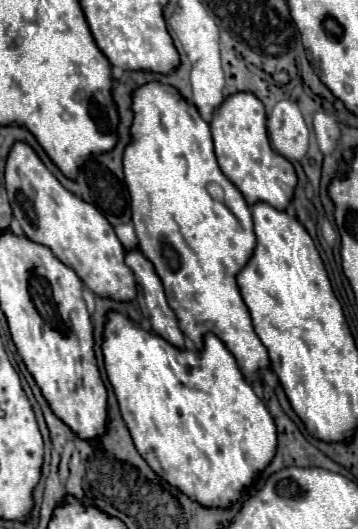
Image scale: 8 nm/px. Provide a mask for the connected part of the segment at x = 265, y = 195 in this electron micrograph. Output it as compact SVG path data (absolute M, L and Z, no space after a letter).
M238 92L226 98L214 112L210 130L218 154L218 164L224 176L240 190L244 200L250 206L256 202L266 202L276 210L286 210L294 196L298 176L294 166L270 148L266 132L266 112L262 102L248 92Z

